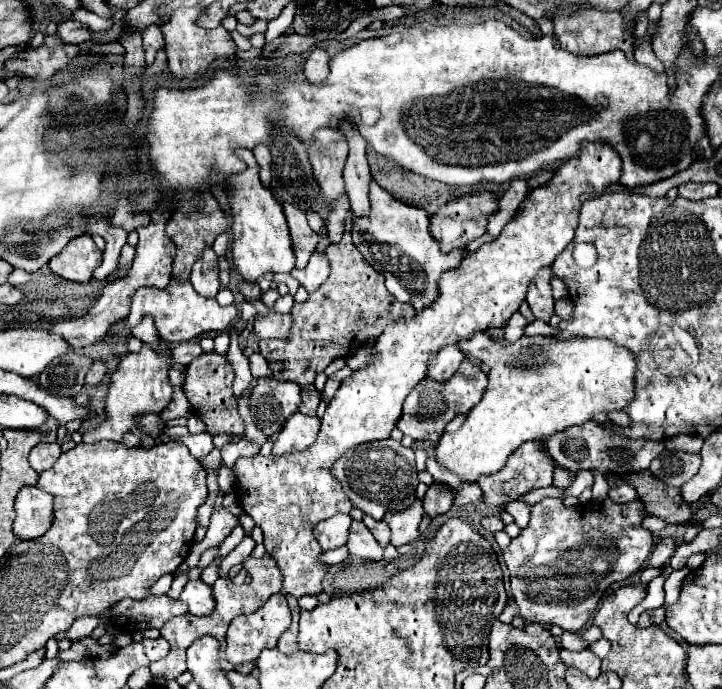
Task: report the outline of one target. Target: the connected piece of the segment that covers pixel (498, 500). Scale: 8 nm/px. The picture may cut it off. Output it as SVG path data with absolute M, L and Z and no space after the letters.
M525 442L507 458L505 466L499 472L495 472L493 476L479 476L477 478L477 484L483 490L483 502L487 504L487 508L491 508L491 510L503 508L509 502L513 502L513 500L521 498L523 494L527 494L529 490L551 486L555 466L547 458L547 454L541 452L541 446L543 446L541 442Z

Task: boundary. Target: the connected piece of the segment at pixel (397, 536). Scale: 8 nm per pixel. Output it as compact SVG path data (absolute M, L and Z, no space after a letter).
M415 500L411 508L405 512L387 512L385 522L391 528L391 544L403 546L409 542L415 542L419 538L419 522L423 518L423 506L421 500Z

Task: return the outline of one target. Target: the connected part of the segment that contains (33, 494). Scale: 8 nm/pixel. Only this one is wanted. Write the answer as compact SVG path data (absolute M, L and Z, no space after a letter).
M35 486L21 488L21 492L15 498L15 512L17 512L17 516L15 516L15 522L13 522L13 534L19 540L39 538L47 532L47 528L53 520L53 498L47 492L41 492L39 488L35 488Z

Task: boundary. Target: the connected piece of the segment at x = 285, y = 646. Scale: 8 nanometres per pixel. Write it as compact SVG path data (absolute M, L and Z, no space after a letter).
M295 602L295 604L291 604L291 612L293 612L293 624L291 624L291 628L287 630L287 632L283 632L283 636L280 636L277 643L277 650L281 650L281 652L285 654L291 654L293 652L298 651L297 646L297 638L299 631L299 604Z

